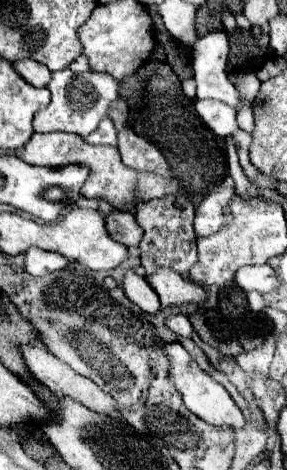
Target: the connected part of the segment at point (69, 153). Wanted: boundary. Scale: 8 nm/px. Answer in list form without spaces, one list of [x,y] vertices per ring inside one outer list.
[[[52,132],[52,134],[32,134],[30,140],[24,146],[24,152],[20,158],[28,164],[38,164],[38,166],[68,166],[68,164],[82,164],[90,168],[90,176],[86,184],[82,186],[82,196],[86,198],[96,198],[102,196],[108,200],[114,208],[124,208],[126,204],[136,204],[136,194],[134,190],[138,188],[140,200],[150,200],[150,198],[160,198],[162,194],[180,194],[180,182],[176,178],[164,180],[158,174],[150,172],[136,172],[132,168],[126,168],[120,160],[118,150],[112,146],[92,146],[84,142],[78,134],[68,134],[68,132]]]

